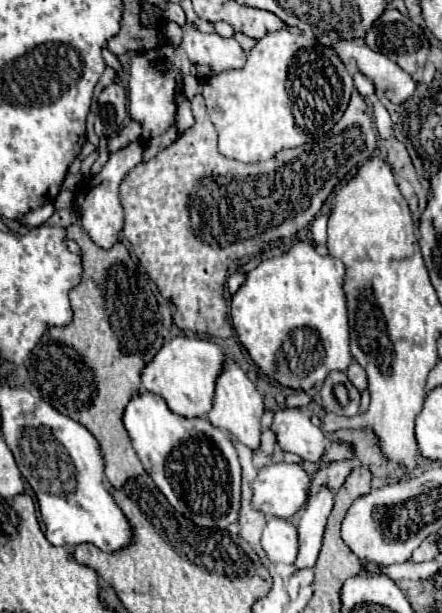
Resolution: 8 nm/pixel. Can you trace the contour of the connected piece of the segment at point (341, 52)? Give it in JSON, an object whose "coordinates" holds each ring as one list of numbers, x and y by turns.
{"coordinates":[[340,41,332,47,336,51,336,55,342,61,350,61,354,59,358,69,372,79,374,87,382,89,386,93,386,97,400,105,406,103,414,91,416,91,416,81,412,79,412,75,408,75,406,71,402,71,396,63,392,63,386,55,372,51,370,47,362,45,362,43,350,43,350,41]]}

